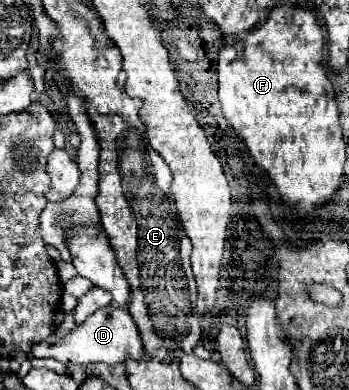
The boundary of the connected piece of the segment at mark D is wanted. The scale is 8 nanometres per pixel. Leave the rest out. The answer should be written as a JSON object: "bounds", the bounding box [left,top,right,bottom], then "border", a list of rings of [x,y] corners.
{"bounds":[31,307,145,365],"border":[[[103,307],[97,309],[91,317],[87,317],[85,323],[77,325],[73,331],[67,331],[63,337],[51,335],[47,341],[35,343],[31,345],[31,355],[45,359],[45,357],[53,357],[57,361],[61,361],[63,365],[95,365],[95,363],[105,363],[105,365],[119,365],[127,361],[127,355],[133,359],[141,359],[141,355],[145,353],[141,337],[139,337],[139,329],[131,317],[131,313],[127,309],[115,309],[115,307]]]}

